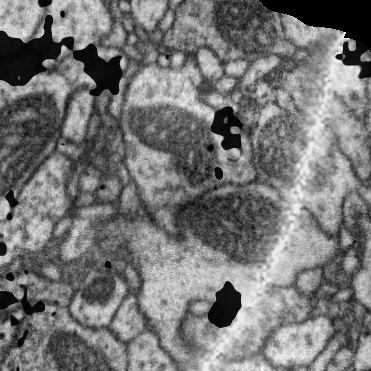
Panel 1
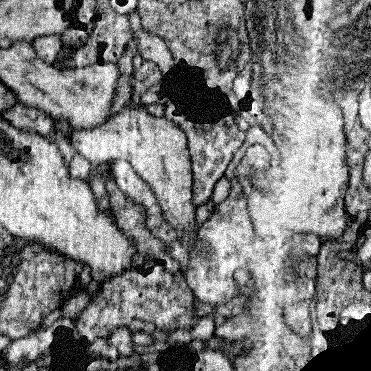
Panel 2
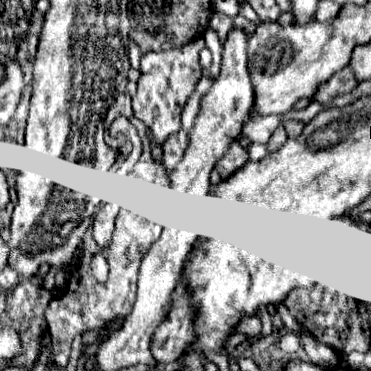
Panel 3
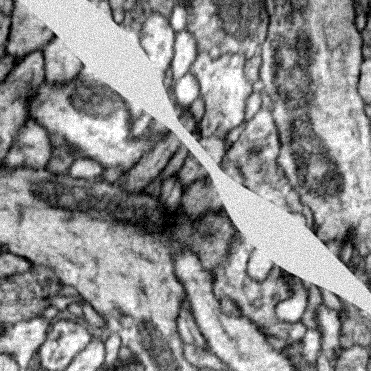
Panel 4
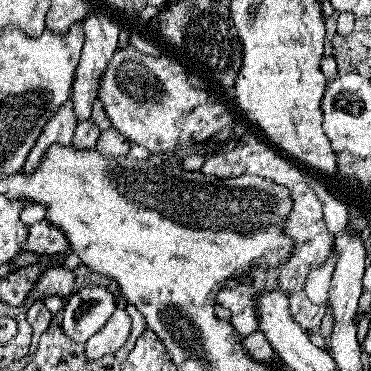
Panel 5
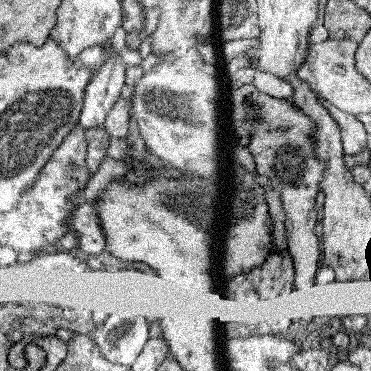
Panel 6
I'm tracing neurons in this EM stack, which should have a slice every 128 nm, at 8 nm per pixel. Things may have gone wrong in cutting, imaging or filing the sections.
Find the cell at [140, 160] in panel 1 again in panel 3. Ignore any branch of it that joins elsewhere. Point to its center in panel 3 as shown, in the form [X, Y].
[287, 63]

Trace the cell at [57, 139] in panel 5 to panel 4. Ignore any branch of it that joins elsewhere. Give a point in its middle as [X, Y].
[32, 150]

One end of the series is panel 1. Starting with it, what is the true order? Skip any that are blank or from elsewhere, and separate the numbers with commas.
1, 6, 5, 4, 3, 2

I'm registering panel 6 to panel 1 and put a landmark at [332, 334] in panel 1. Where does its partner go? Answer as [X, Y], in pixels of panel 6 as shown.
[303, 343]

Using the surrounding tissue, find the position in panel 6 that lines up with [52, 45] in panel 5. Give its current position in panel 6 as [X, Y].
[55, 60]

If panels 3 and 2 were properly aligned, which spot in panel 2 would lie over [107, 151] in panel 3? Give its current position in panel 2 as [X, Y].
[268, 175]

